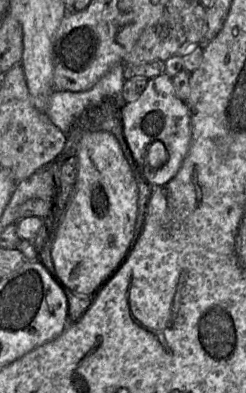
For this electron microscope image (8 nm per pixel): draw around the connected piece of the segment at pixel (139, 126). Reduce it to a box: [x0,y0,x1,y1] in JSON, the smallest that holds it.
[118,73,191,187]

